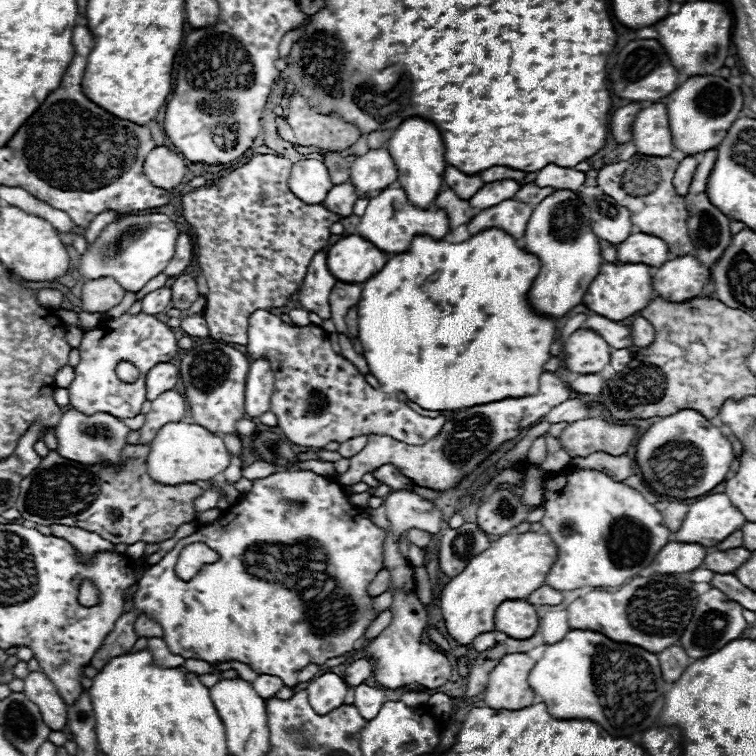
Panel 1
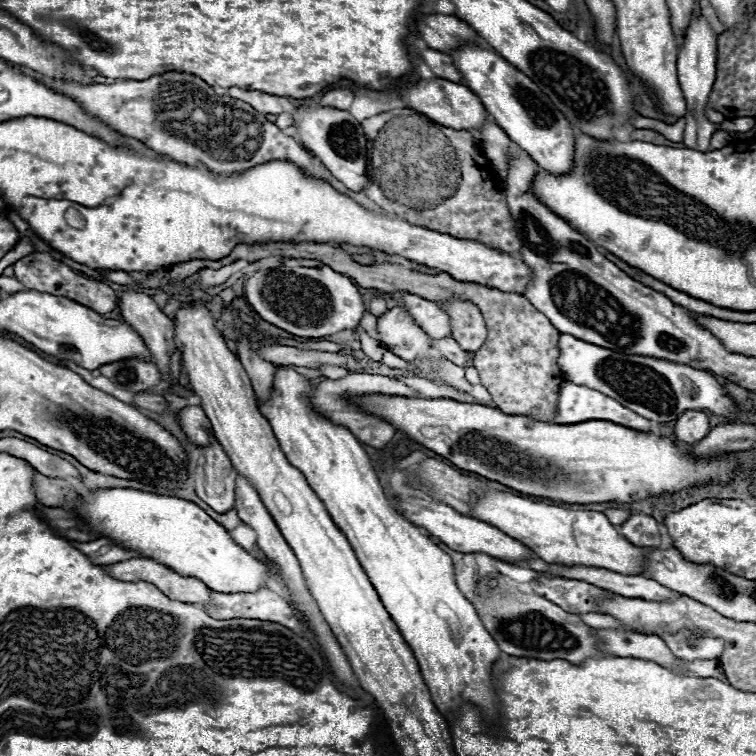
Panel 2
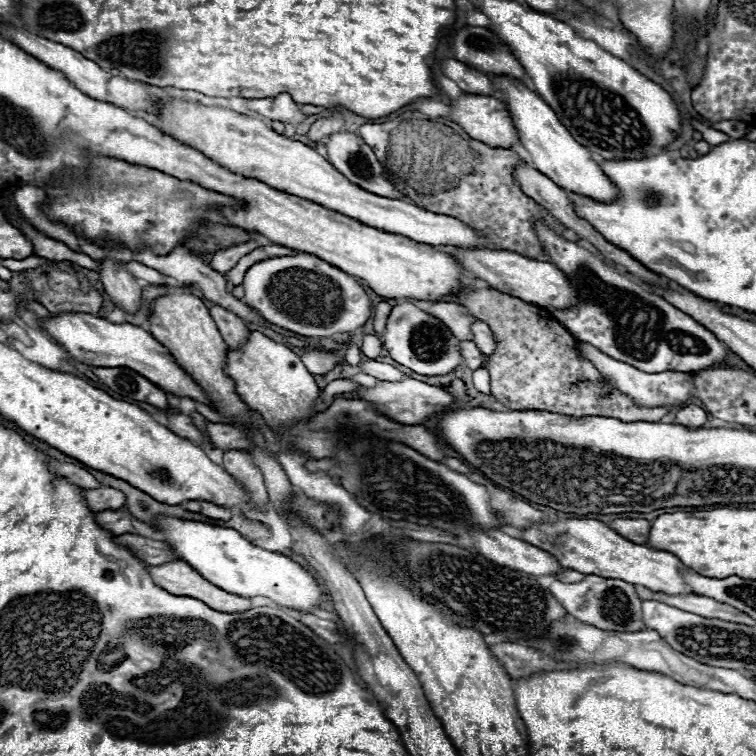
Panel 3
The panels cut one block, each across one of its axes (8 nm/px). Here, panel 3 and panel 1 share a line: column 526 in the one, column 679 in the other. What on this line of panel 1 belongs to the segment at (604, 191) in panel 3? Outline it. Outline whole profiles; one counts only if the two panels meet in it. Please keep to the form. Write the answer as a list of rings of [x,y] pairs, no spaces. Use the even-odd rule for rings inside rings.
[[[720,76],[688,78],[666,100],[668,100],[666,108],[668,108],[672,144],[676,150],[684,152],[686,156],[716,148],[724,140],[732,122],[738,118],[738,112],[742,110],[742,102],[744,102],[740,88],[736,88],[734,84],[730,84]]]

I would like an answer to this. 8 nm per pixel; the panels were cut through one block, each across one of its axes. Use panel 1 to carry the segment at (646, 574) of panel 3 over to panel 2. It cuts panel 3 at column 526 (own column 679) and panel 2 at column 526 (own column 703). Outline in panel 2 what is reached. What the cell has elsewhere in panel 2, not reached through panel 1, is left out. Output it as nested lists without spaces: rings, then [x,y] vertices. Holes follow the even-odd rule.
[[[508,492],[482,494],[474,506],[474,516],[508,532],[514,540],[528,544],[528,548],[532,548],[536,556],[544,556],[548,564],[584,564],[592,568],[608,568],[610,572],[620,572],[624,576],[640,576],[648,566],[646,556],[652,552],[652,548],[640,548],[622,538],[602,512],[568,510]]]

